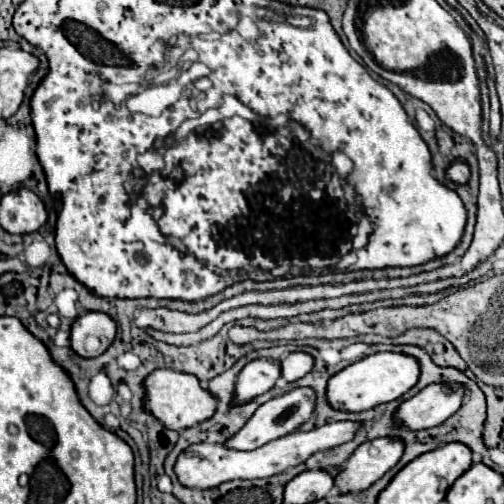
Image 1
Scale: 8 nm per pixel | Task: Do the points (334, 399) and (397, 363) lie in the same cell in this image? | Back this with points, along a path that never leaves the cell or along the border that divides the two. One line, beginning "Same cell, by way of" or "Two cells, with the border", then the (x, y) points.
Same cell, by way of (365, 384)

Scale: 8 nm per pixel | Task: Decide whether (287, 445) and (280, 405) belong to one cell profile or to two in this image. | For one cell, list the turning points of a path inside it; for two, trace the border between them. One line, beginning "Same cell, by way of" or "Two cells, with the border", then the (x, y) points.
Two cells, with the border (224, 444), (229, 448), (240, 451), (255, 450), (255, 448), (268, 444), (271, 440), (277, 440), (281, 436), (287, 436), (287, 434), (299, 431)

